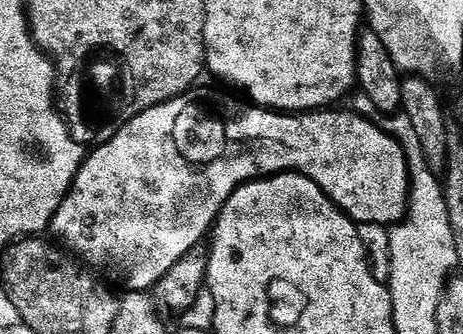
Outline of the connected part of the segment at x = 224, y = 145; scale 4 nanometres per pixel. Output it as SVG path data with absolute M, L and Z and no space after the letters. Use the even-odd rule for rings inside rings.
M198 87L191 92L182 93L180 96L172 98L171 101L165 101L148 111L136 114L114 136L105 138L97 147L91 148L94 149L91 153L89 150L85 154L83 163L54 216L52 233L55 233L55 235L53 234L53 236L75 258L85 262L91 270L99 271L98 269L102 269L103 274L101 273L101 276L109 279L115 286L123 285L123 290L126 291L150 291L158 284L161 277L168 275L168 270L181 257L188 255L188 251L192 251L192 247L203 244L204 238L213 230L214 222L218 219L218 213L224 207L227 199L240 186L248 181L257 181L259 177L272 177L275 173L287 171L302 173L308 179L312 179L317 183L333 199L334 204L347 217L352 218L355 223L376 223L377 225L393 227L406 216L406 208L410 202L410 168L400 143L396 143L396 139L384 132L379 125L372 124L364 115L358 114L357 117L354 113L333 113L335 110L330 107L321 111L283 113L247 103L245 100L242 101L237 101L236 98L229 97L226 93L213 93L210 89Z

